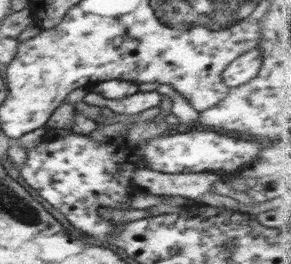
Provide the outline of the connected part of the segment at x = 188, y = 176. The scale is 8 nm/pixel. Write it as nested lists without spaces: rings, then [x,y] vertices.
[[[147,167],[135,169],[132,174],[134,186],[145,193],[193,200],[210,193],[211,185],[219,177],[217,173],[208,172],[165,174]]]

